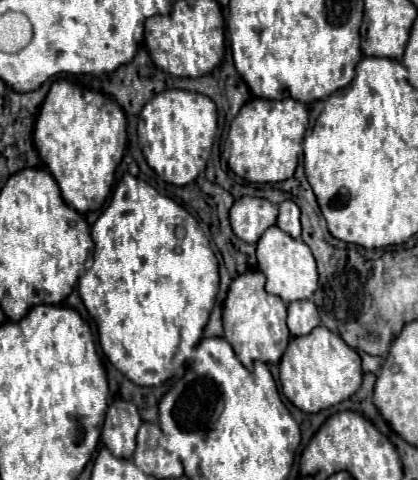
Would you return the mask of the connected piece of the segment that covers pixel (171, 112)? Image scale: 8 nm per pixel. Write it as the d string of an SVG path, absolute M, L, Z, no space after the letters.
M170 89L148 101L138 119L138 141L156 175L176 187L194 181L206 169L216 135L216 105L200 93Z

